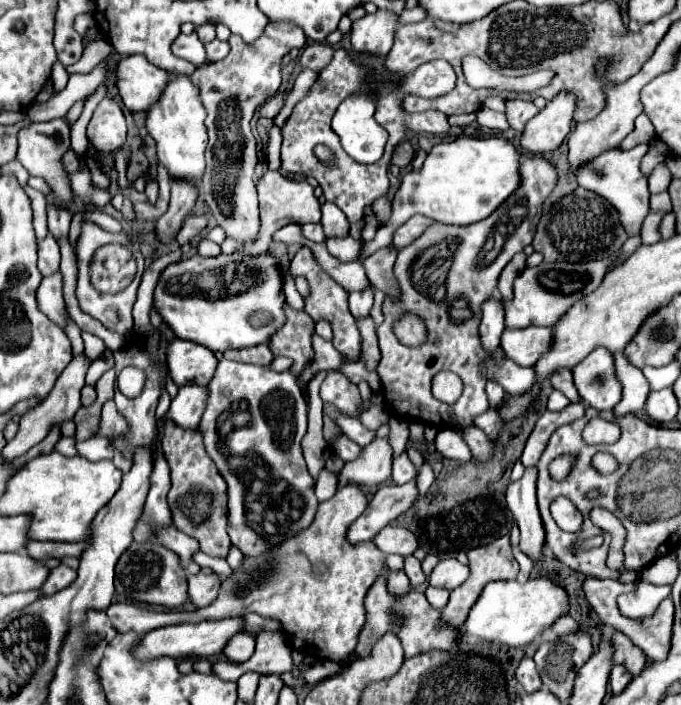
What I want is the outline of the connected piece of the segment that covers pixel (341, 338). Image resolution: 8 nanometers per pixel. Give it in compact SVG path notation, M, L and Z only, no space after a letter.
M303 246L295 258L291 260L291 274L297 276L305 276L309 282L309 296L305 298L305 310L313 320L327 320L333 328L333 346L347 358L347 362L359 362L361 360L361 336L357 330L357 322L349 312L347 306L347 290L341 288L327 272L323 272L323 268L319 266L319 262L315 260L315 256Z

